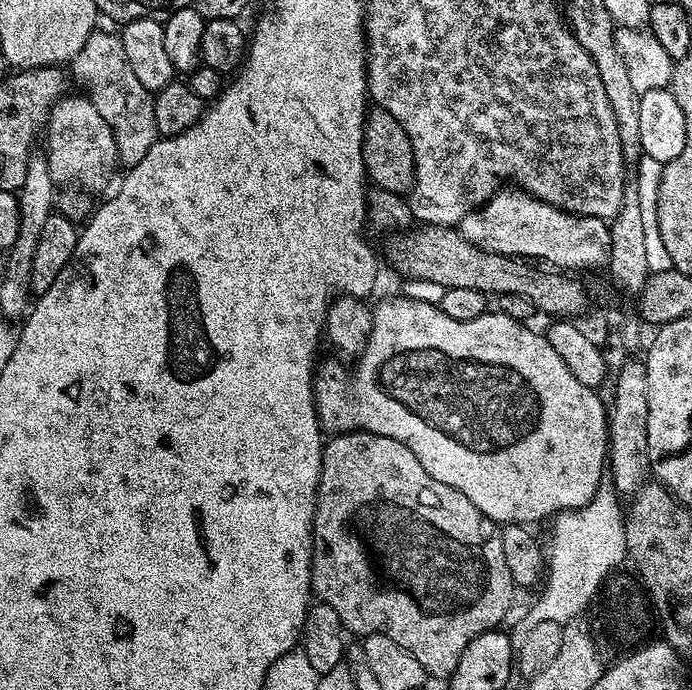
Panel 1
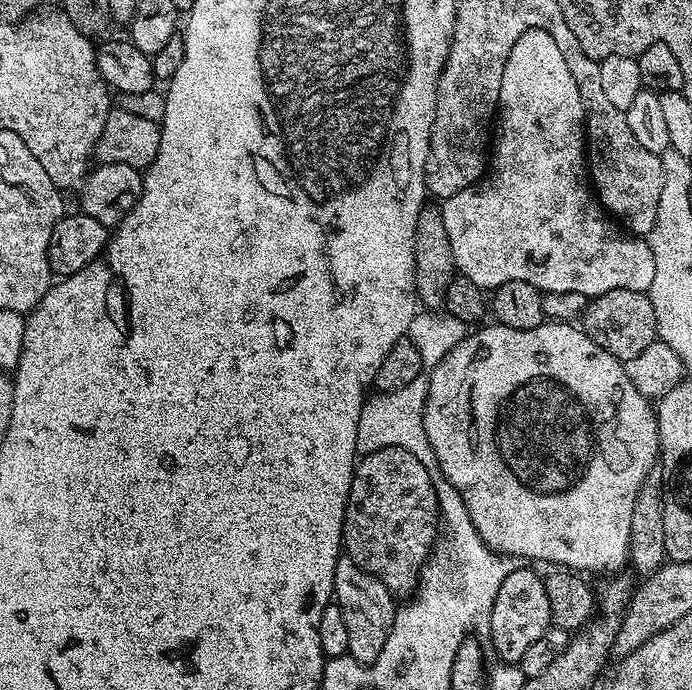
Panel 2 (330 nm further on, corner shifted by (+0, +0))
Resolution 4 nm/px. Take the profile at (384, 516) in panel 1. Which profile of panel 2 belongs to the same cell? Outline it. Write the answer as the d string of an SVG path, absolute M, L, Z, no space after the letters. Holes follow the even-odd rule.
M383 448L359 457L352 485L348 495L348 505L344 511L343 551L362 570L378 577L397 597L404 598L416 591L420 583L420 569L432 555L438 539L440 503L436 497L436 480L433 473L410 450Z

